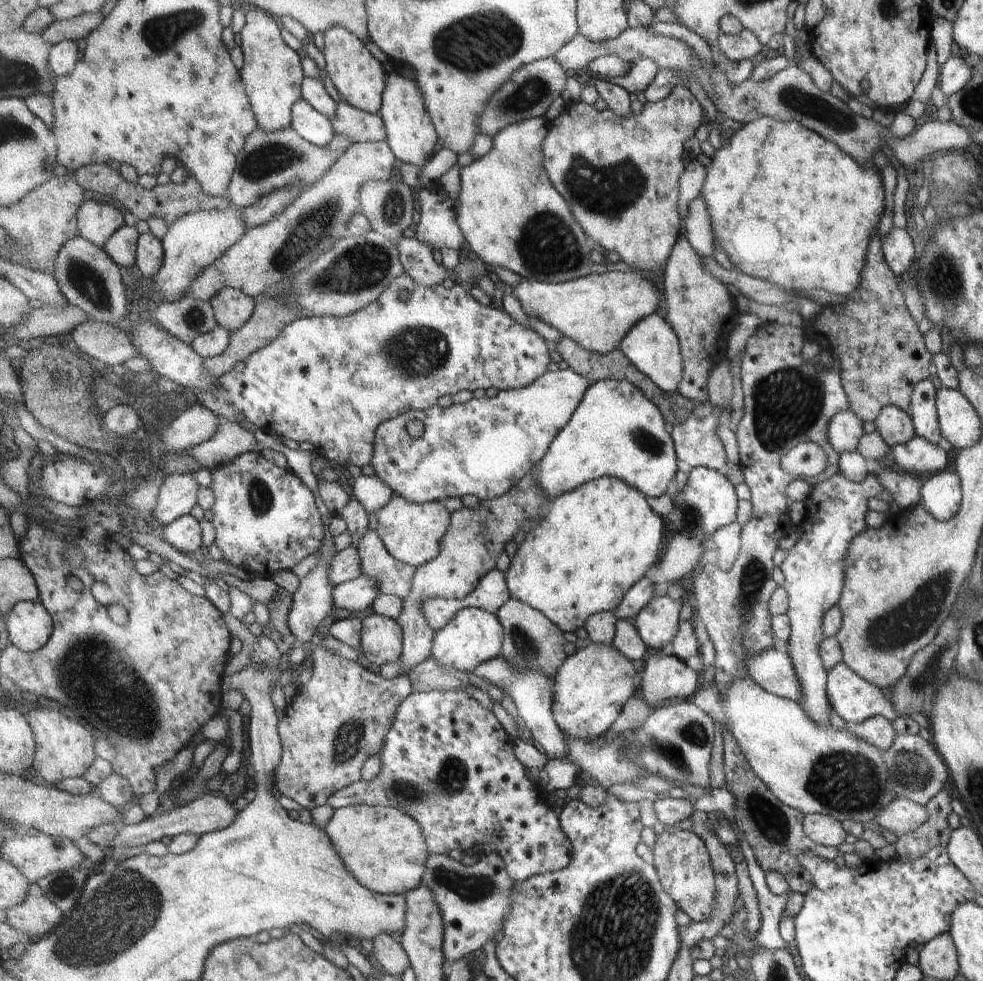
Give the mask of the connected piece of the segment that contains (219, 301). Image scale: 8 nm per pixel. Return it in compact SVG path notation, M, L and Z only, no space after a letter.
M234 287L222 290L211 304L217 313L219 325L232 332L237 332L250 323L257 311L257 300Z

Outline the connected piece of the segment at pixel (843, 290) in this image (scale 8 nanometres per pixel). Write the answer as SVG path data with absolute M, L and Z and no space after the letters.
M758 117L757 120L735 131L729 138L728 146L716 150L711 160L710 166L706 167L702 198L704 198L708 214L710 214L712 231L716 237L715 244L722 246L730 263L736 266L740 272L796 291L822 289L842 296L850 295L860 286L868 244L870 244L874 228L879 228L881 216L884 214L884 198L886 198L881 172L874 163L858 164L854 158L850 158L846 152L840 150L834 142L826 140L822 134L813 132L798 122L779 122L769 117Z

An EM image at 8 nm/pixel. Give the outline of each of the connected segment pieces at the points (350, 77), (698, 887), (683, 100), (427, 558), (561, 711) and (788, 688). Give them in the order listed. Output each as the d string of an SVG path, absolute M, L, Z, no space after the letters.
M344 26L330 28L325 34L324 46L327 71L345 102L355 108L381 114L385 104L387 74L382 62L368 50L362 40Z
M666 825L664 832L657 836L657 843L653 848L655 866L658 868L666 892L680 904L680 909L689 915L694 923L708 920L712 910L716 908L714 900L714 876L712 864L706 844L693 831Z
M679 84L674 88L672 95L661 102L647 102L641 114L632 114L629 118L618 116L614 110L599 110L595 105L586 102L569 104L568 110L562 113L557 119L551 122L551 132L549 139L545 141L544 160L545 168L549 172L550 178L554 182L554 186L566 196L566 200L570 200L570 204L574 204L574 212L578 212L578 220L582 220L582 228L588 234L590 240L597 248L602 248L602 252L617 252L621 256L621 260L626 262L631 268L646 270L648 272L660 272L667 270L669 261L673 255L674 248L680 240L681 234L685 232L684 220L680 212L681 204L681 180L682 174L686 172L688 164L684 162L686 158L692 158L686 151L686 140L694 138L696 128L702 124L704 116L702 116L702 108L698 104L698 100L694 97L694 92L686 85Z
M397 494L379 513L377 532L392 556L408 565L422 567L442 555L442 544L453 524L452 514L440 500L418 503Z
M622 618L613 646L592 643L576 652L575 656L570 656L554 678L554 713L562 731L581 740L605 736L618 718L624 717L626 704L637 694L638 672L650 653L651 649L635 620Z
M768 648L766 652L762 650L758 654L752 654L746 668L750 670L750 679L762 689L800 704L802 690L798 686L798 678L788 654Z

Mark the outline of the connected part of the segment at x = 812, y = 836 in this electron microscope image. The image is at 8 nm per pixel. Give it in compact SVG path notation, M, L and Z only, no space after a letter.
M817 813L805 816L803 830L812 842L824 846L834 846L834 848L843 844L847 836L838 820Z

